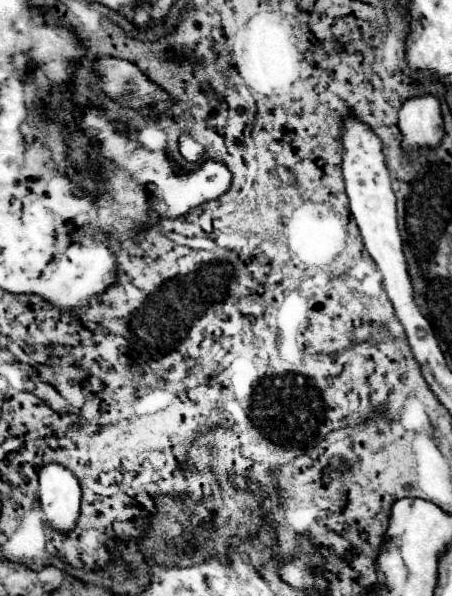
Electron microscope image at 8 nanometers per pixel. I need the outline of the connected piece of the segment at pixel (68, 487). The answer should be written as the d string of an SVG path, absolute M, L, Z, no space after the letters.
M47 463L39 471L39 499L49 523L59 531L71 531L79 517L79 479L61 463Z

